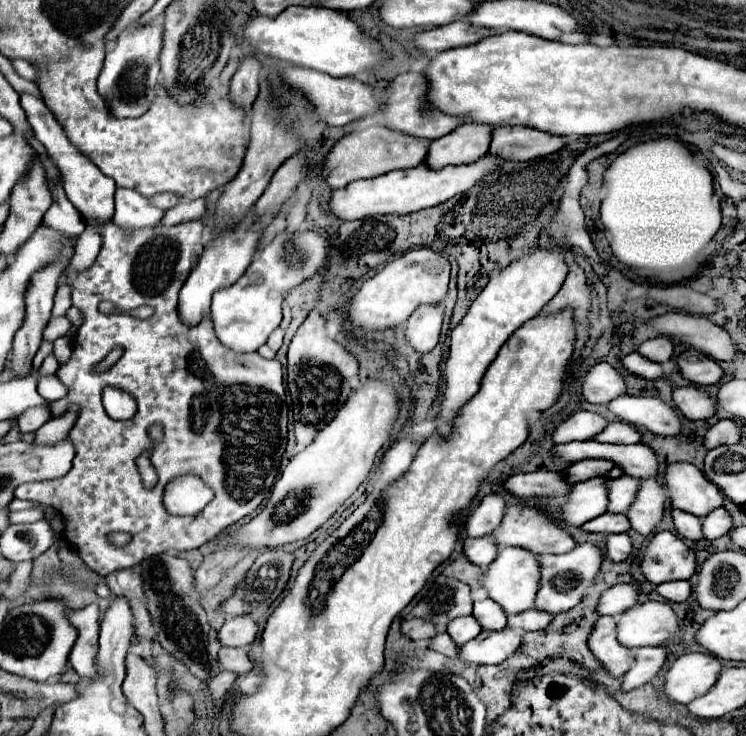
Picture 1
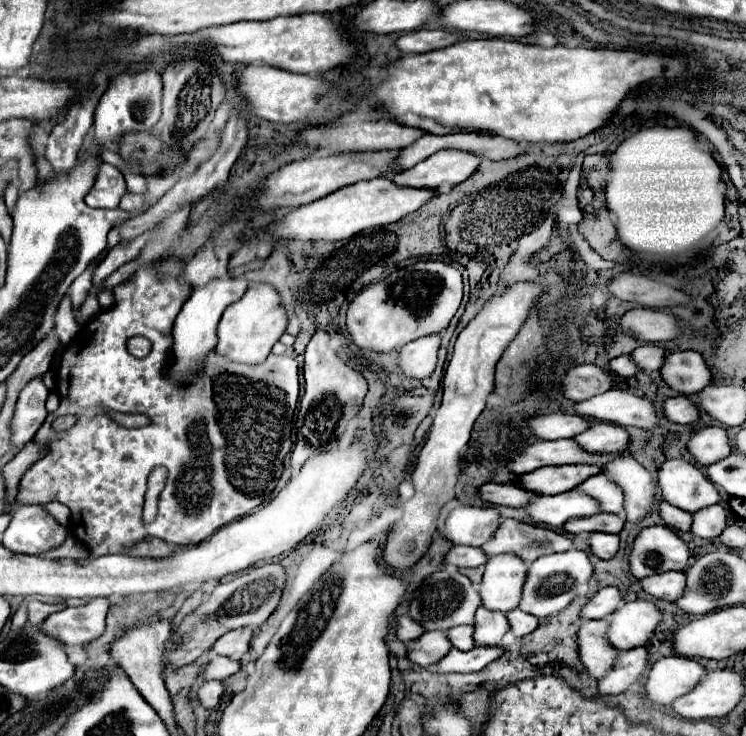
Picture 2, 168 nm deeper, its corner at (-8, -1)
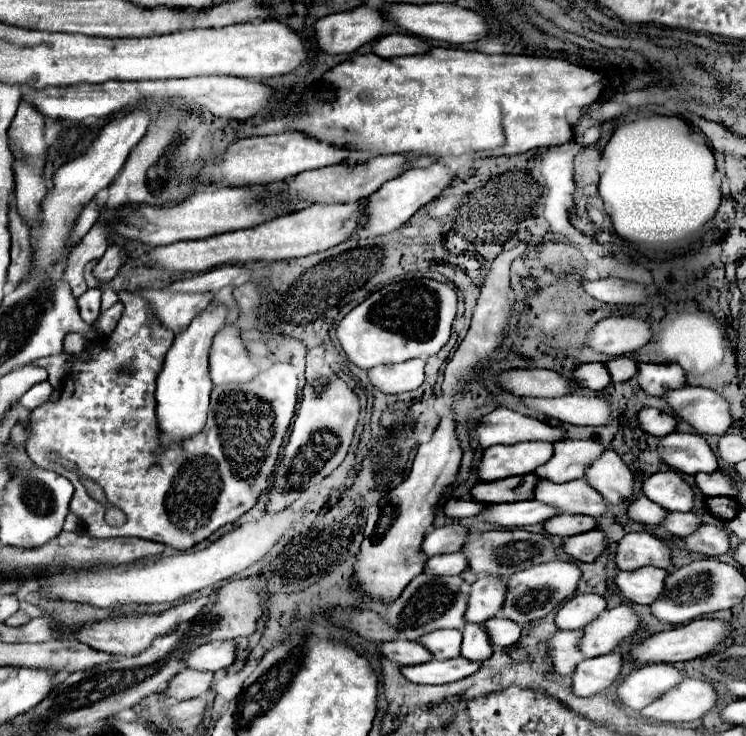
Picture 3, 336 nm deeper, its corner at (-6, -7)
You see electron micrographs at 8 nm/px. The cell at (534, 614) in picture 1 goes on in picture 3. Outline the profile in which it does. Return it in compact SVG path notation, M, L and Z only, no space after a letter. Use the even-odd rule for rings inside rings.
M493 617L485 621L485 629L489 629L491 641L497 647L511 647L521 637L521 625L515 621L509 621L505 617Z

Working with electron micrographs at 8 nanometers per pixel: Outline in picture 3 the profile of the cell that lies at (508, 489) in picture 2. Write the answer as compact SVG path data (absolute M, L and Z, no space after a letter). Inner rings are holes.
M465 497L465 499L449 499L445 503L443 511L445 511L445 515L449 515L453 519L463 519L463 517L479 515L487 507L489 507L489 503L481 503L481 501L475 501L473 497Z

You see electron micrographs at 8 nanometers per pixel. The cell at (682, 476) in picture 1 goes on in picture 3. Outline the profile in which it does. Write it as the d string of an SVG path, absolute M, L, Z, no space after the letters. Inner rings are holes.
M673 469L659 471L643 481L643 493L667 511L693 511L695 491L693 487Z

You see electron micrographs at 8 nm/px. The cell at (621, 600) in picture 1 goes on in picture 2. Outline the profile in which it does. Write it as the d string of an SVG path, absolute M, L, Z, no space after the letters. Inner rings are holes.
M603 587L599 589L589 601L587 605L581 609L581 619L605 619L607 615L611 615L611 611L615 611L619 607L619 603L623 601L623 595L617 587Z

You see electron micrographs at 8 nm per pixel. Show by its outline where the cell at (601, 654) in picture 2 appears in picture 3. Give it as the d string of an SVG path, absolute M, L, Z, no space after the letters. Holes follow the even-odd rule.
M557 631L553 639L549 641L551 657L553 657L553 667L561 675L573 675L577 665L585 659L579 641L583 637L583 631Z

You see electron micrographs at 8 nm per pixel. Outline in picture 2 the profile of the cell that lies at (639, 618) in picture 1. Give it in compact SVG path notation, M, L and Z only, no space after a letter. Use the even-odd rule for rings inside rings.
M635 599L611 613L605 637L609 645L621 651L641 647L647 643L659 623L661 611L647 599Z

